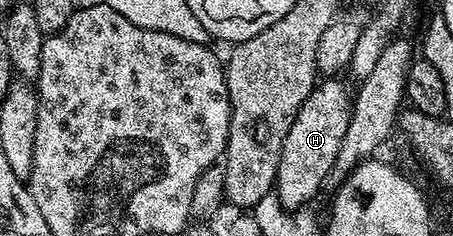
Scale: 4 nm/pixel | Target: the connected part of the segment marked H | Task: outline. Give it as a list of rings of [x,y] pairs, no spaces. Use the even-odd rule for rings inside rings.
[[[324,79],[313,87],[298,115],[294,115],[294,123],[290,123],[290,131],[286,131],[286,143],[282,143],[274,190],[284,209],[305,208],[312,203],[308,201],[319,195],[320,188],[325,188],[334,159],[338,159],[338,147],[342,147],[342,135],[346,135],[350,123],[352,103],[350,89],[348,93],[340,79]]]

